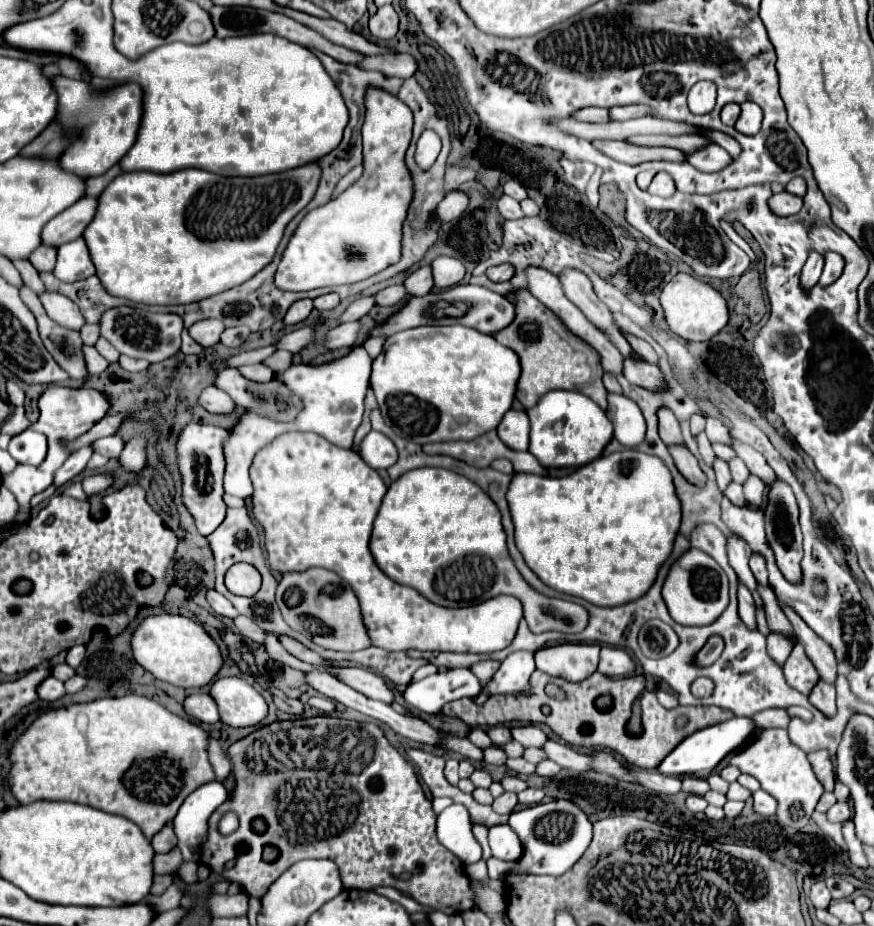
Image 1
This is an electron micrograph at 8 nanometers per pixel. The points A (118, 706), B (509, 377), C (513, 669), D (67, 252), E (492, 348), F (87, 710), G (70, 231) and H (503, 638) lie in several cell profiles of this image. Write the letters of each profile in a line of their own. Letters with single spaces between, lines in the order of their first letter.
A F
B E
C
D
G
H

